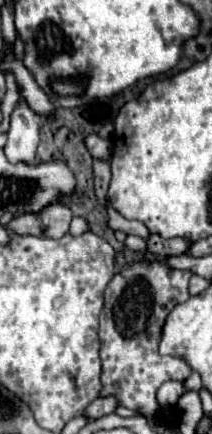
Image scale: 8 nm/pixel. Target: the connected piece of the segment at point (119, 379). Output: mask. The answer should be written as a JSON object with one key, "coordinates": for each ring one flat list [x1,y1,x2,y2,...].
{"coordinates":[[137,262,121,270,117,276,113,276,111,284,105,290,105,306,101,310,99,318,99,340,101,340,101,396,115,396,119,406,125,406,129,410,139,412,145,418,151,418,159,404,155,402,155,394,161,384,169,380,187,380,191,374,191,368,185,360,173,358,173,356,161,356,157,346,161,340,161,328,165,324,167,314,175,308,175,304,181,304,189,298,189,270,169,270,161,262]]}

